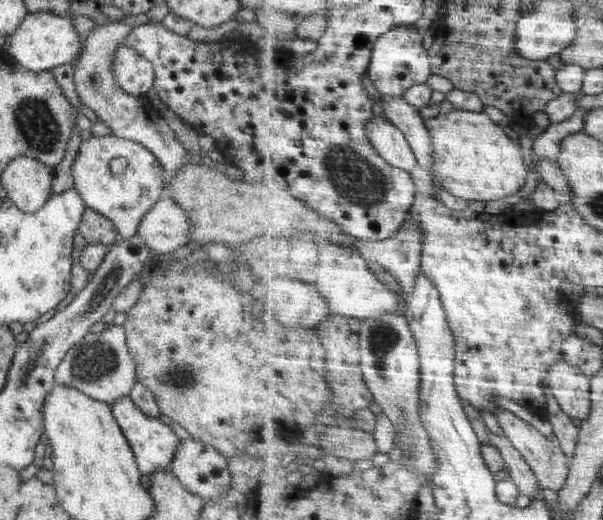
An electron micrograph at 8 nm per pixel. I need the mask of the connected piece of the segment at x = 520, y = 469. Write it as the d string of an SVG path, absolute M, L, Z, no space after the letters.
M489 429L491 443L501 450L502 456L505 457L509 474L515 480L517 486L525 496L528 496L533 502L538 493L542 492L541 483L538 480L536 471L528 464L524 455L514 446L510 438L505 435L499 436Z

